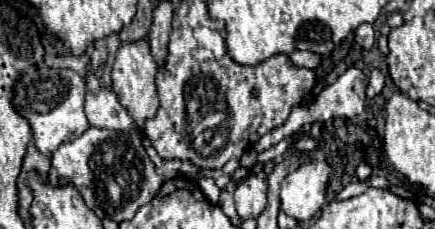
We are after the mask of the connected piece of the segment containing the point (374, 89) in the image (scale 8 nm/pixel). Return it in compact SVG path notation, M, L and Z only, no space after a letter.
M373 68L371 70L371 78L369 78L369 86L367 86L367 98L373 98L381 92L381 88L385 86L385 76L381 70Z

